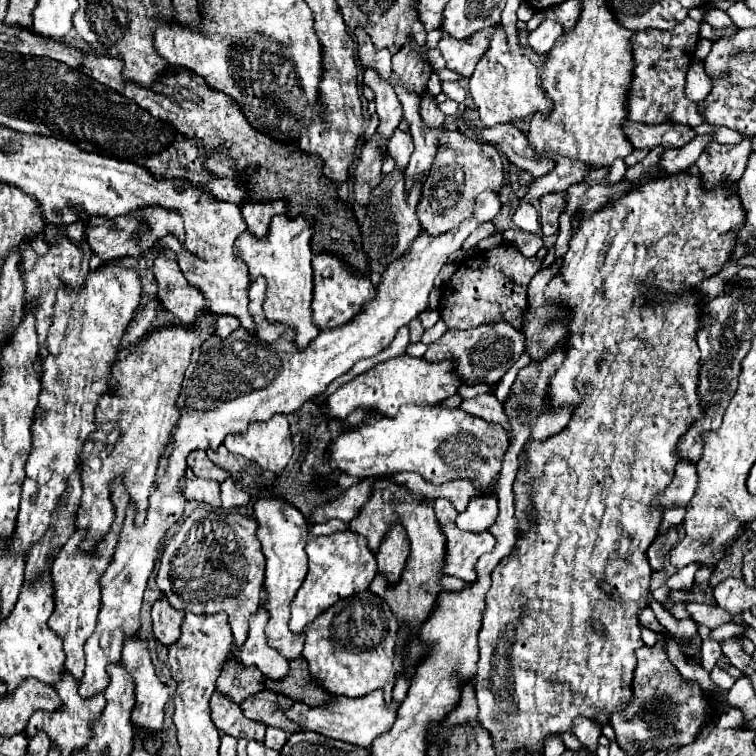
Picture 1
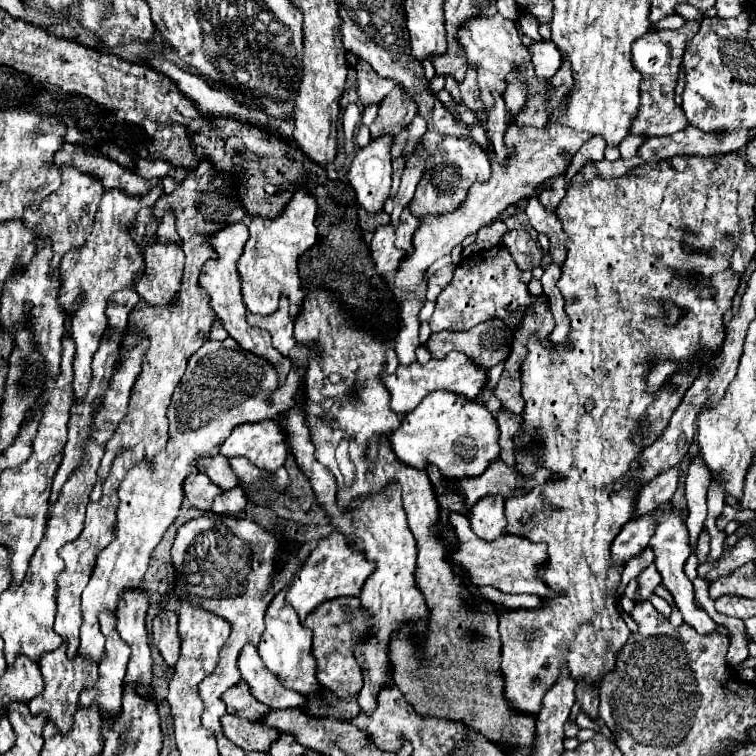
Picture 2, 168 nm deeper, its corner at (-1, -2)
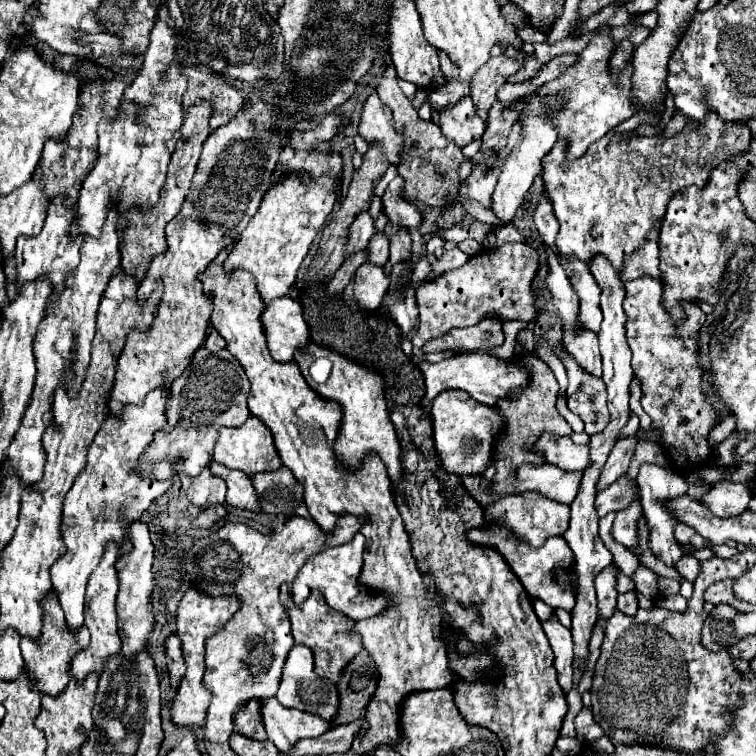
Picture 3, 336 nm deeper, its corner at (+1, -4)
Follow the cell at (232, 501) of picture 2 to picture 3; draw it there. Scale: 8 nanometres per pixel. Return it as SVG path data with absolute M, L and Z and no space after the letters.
M225 506L203 508L203 510L199 512L199 516L193 520L193 526L195 526L195 528L211 528L211 526L217 524L223 516L225 516Z

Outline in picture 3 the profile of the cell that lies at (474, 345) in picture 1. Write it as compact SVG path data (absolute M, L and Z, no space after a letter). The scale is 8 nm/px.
M485 318L475 326L469 328L451 328L447 334L429 340L423 346L423 352L443 352L443 350L459 350L465 348L469 352L473 350L491 350L495 346L501 346L505 340L501 322Z

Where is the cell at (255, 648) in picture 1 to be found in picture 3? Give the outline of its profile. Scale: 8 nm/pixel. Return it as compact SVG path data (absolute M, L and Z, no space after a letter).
M275 698L263 702L261 714L263 714L263 724L267 730L267 736L281 754L287 754L299 740L317 738L317 736L329 732L329 728L331 728L319 716L281 708L281 704L277 704Z

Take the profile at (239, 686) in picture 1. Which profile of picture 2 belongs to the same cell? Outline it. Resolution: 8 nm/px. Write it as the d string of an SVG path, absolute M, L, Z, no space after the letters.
M239 682L239 686L233 686L231 690L227 690L221 698L227 704L227 712L247 718L247 720L259 720L261 714L267 714L269 706L265 706L263 702L259 702L253 694L247 682Z

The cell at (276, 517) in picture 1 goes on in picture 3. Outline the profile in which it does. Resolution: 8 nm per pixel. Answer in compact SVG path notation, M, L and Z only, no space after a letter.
M295 644L293 650L289 652L289 660L285 662L285 672L283 672L283 678L281 678L281 684L279 684L279 690L277 690L275 698L285 708L295 708L295 710L301 710L301 712L309 712L309 714L321 716L327 722L333 722L335 716L337 716L337 710L339 710L337 686L335 686L335 690L329 688L329 684L313 672L313 654L303 644Z

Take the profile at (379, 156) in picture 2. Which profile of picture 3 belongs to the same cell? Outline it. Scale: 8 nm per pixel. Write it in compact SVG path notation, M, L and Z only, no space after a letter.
M361 212L357 216L357 220L349 226L349 236L347 236L347 246L345 246L345 258L351 258L353 254L357 254L359 250L367 248L371 236L375 234L375 226L373 220L369 216L369 212Z

